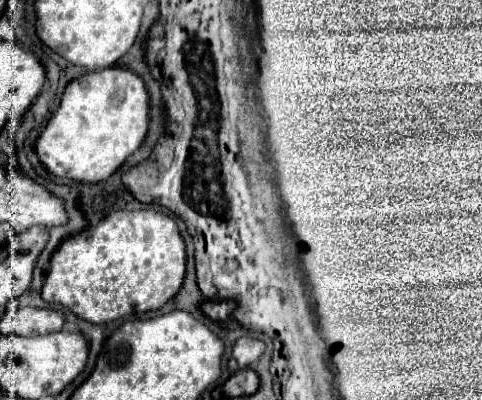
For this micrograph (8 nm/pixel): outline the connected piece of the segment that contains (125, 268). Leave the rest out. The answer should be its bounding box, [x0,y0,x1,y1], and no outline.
[42,210,186,324]

